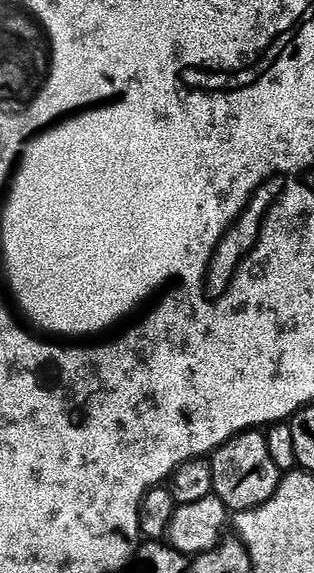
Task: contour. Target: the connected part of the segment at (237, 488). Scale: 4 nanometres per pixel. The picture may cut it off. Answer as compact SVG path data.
M263 430L243 431L241 435L223 443L212 452L210 458L214 469L214 494L228 506L229 512L250 511L261 506L270 501L279 487L282 472L278 465L274 465L268 436Z

